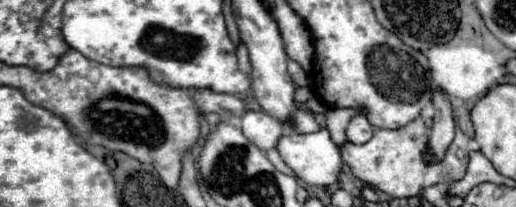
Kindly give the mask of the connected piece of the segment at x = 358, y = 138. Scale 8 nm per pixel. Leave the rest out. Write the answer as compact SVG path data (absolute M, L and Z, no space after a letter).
M361 114L353 116L347 126L347 140L353 144L365 144L365 140L369 140L369 136L373 136L373 126L369 124L369 120Z

